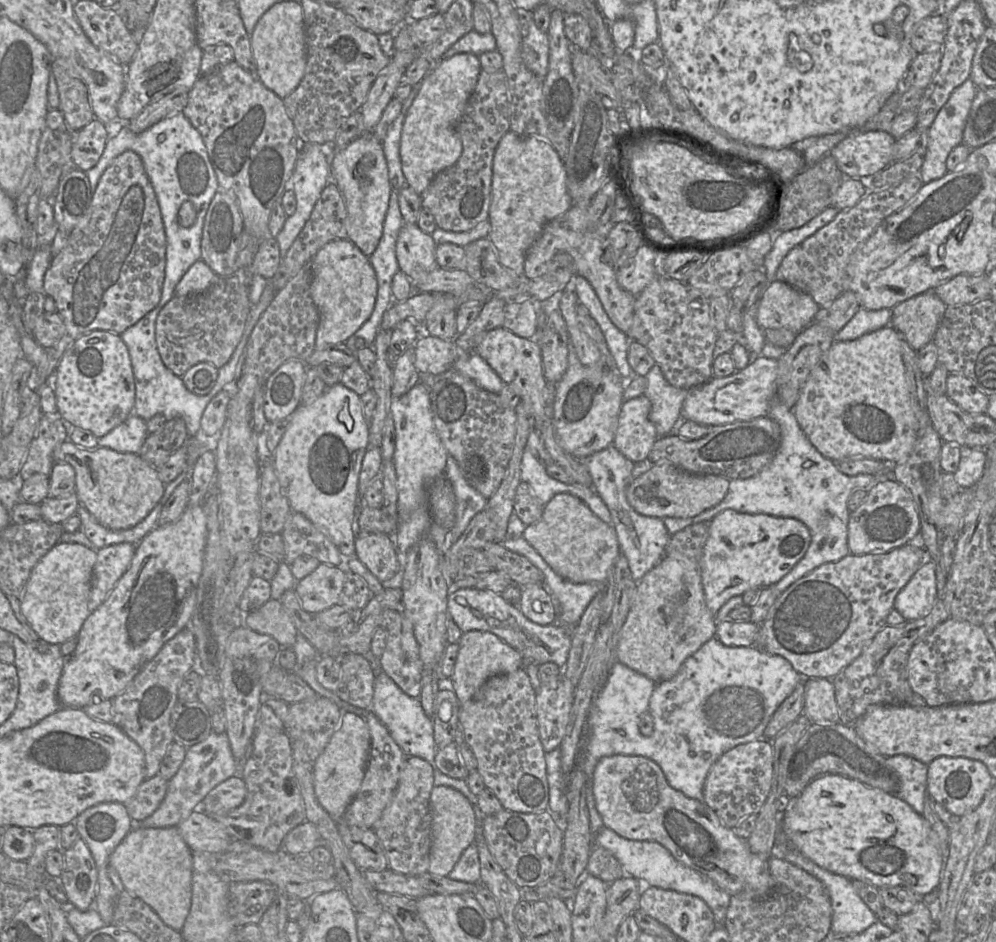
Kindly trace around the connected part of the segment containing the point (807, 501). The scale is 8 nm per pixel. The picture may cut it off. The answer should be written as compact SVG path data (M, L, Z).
M778 397L772 398L767 416L776 421L781 429L780 447L768 465L750 478L729 480L728 491L723 500L700 514L688 518L666 517L662 520L670 535L696 523L710 522L726 509L747 514L791 517L801 521L809 529L811 541L806 553L797 564L771 586L782 593L792 583L817 567L828 562L836 562L850 553L848 547L850 511L847 500L853 490L869 489L884 477L870 474L849 476L840 472L833 461L824 457L809 441L795 417L793 408L785 406Z

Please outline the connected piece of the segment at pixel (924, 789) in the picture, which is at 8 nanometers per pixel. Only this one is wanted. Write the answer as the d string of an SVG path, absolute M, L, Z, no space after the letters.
M907 755L888 756L886 762L899 779L897 796L922 814L928 794L928 765Z

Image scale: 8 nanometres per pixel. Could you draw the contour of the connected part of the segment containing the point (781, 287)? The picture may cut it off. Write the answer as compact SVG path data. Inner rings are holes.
M775 279L759 300L756 321L763 330L786 328L798 333L813 322L819 308L809 294Z

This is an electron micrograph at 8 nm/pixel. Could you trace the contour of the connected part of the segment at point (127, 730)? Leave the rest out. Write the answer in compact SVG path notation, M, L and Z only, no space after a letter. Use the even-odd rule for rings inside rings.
M190 627L167 641L158 654L133 678L126 689L112 699L112 723L136 742L145 755L145 778L159 773L163 758L174 742L171 713L185 675L197 666L197 646Z

